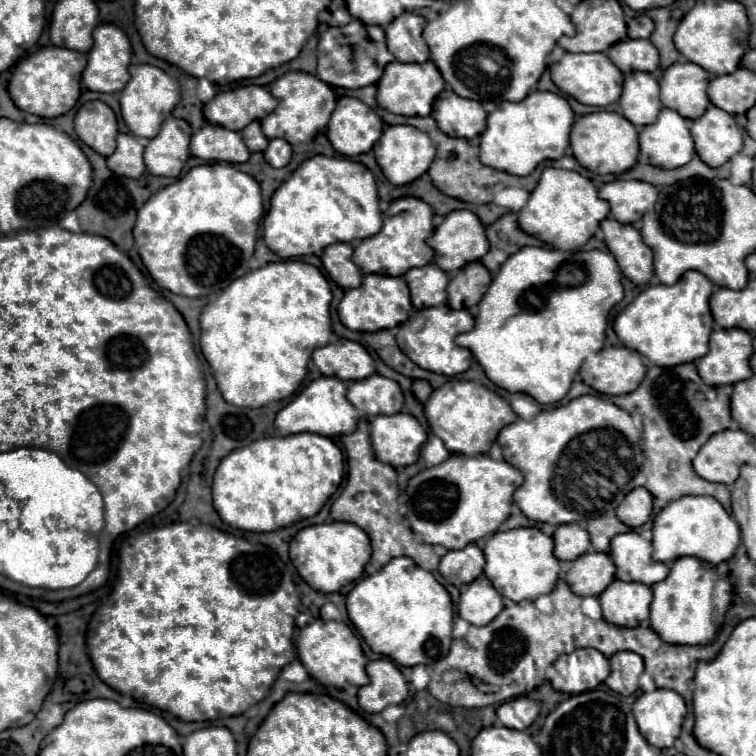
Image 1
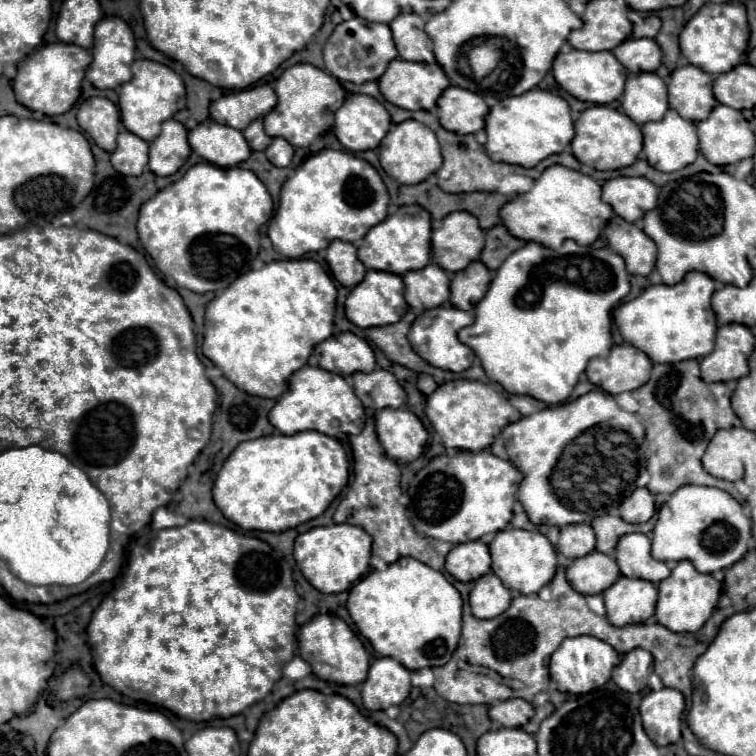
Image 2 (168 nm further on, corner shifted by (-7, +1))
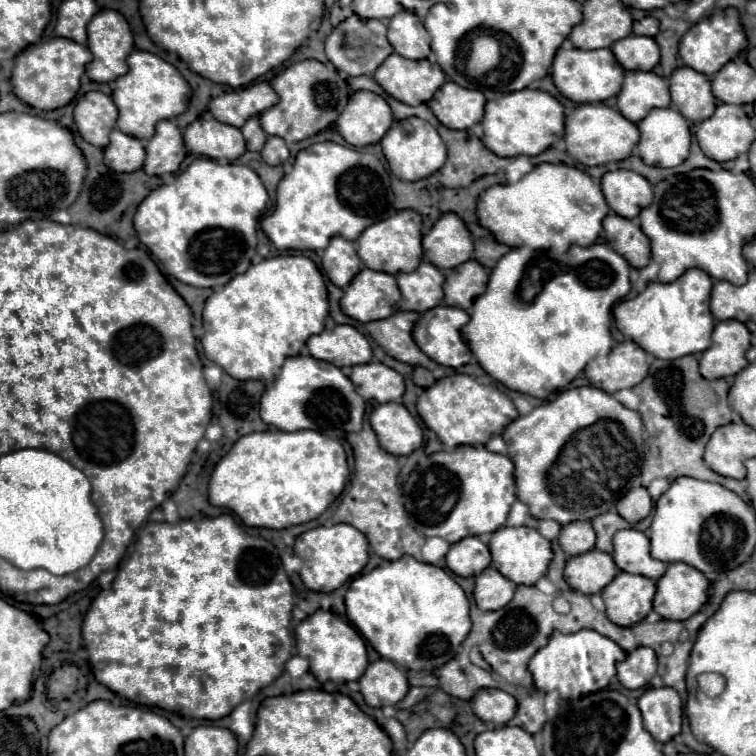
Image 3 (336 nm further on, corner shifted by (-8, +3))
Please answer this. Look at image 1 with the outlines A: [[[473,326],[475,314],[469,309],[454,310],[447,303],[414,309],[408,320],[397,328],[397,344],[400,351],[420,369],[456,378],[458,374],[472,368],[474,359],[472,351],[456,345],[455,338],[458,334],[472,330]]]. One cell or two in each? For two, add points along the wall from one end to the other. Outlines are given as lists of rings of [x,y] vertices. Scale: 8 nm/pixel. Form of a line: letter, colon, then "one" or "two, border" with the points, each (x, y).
A: one

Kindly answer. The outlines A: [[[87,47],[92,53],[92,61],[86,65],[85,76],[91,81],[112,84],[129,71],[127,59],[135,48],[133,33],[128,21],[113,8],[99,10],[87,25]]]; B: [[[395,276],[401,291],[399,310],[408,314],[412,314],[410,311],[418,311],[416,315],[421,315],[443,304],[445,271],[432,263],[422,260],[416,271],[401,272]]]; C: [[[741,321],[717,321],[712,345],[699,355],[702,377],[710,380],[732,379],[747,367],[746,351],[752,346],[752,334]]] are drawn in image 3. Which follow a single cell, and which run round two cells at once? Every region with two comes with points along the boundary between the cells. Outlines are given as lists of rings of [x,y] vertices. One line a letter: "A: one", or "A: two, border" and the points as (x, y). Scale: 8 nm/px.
A: one
B: one
C: one

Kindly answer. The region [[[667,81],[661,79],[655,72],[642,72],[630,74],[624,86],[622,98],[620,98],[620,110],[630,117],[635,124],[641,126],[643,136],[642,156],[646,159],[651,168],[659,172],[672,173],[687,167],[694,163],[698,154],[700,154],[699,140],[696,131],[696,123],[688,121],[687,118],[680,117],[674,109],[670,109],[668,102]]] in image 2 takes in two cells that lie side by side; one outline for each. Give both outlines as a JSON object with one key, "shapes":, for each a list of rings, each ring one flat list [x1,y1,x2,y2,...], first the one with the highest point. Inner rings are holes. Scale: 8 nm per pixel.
{"shapes":[[[655,72,630,74,620,98,620,110,640,126,661,121,670,108,666,84]],[[668,109,661,121,647,122,641,126,643,136,642,156,651,168,659,172,672,173,694,163,700,154,696,123,680,117,674,109]]]}

